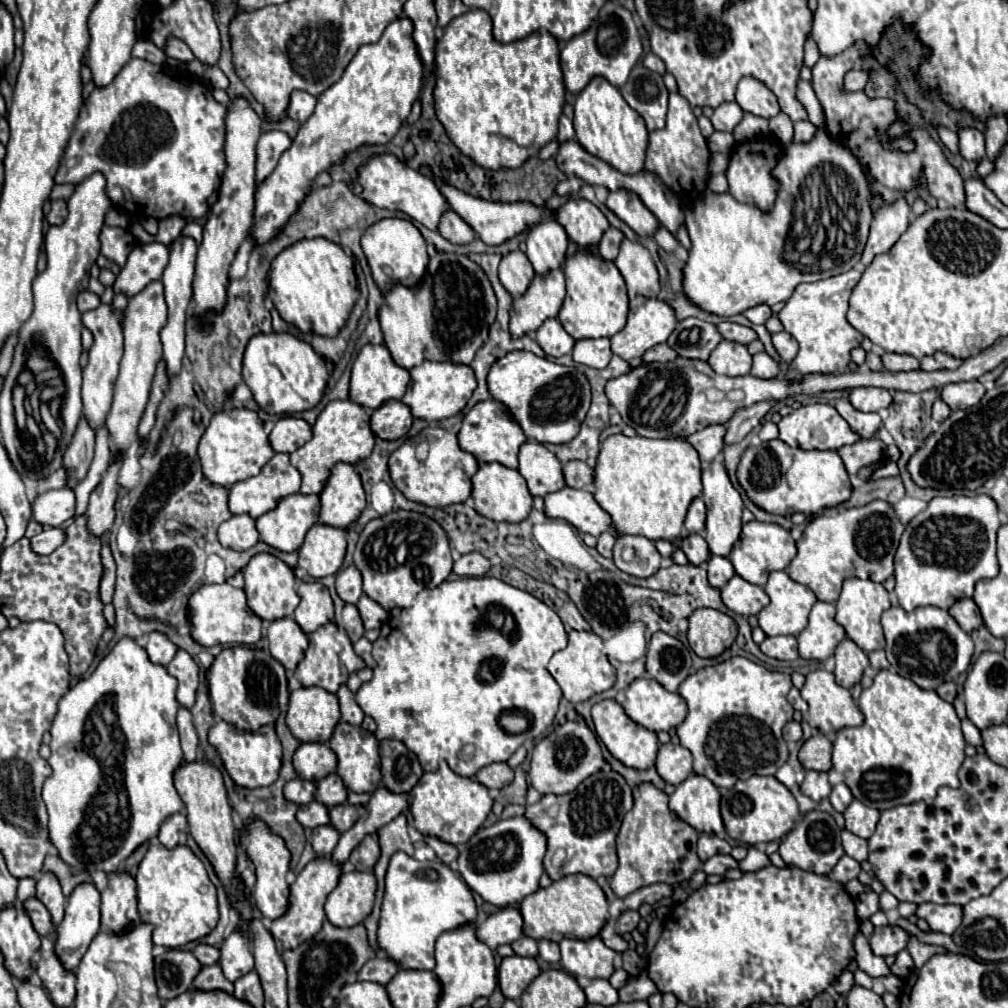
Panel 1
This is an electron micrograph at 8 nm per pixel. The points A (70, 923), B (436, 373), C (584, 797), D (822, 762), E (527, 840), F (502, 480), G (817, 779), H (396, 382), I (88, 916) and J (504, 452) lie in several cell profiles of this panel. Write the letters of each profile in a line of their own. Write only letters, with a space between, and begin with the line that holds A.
A I
B
C
D
E
F
G
H
J

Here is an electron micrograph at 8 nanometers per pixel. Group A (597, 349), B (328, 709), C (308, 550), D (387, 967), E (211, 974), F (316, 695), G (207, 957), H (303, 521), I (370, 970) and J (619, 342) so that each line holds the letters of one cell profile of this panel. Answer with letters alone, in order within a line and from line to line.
A
B F
C
D I
E
G
H
J

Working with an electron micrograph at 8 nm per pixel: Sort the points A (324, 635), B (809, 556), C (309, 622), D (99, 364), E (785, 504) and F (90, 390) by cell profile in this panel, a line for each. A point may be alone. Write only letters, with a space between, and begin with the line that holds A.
A
B
C
D F
E

